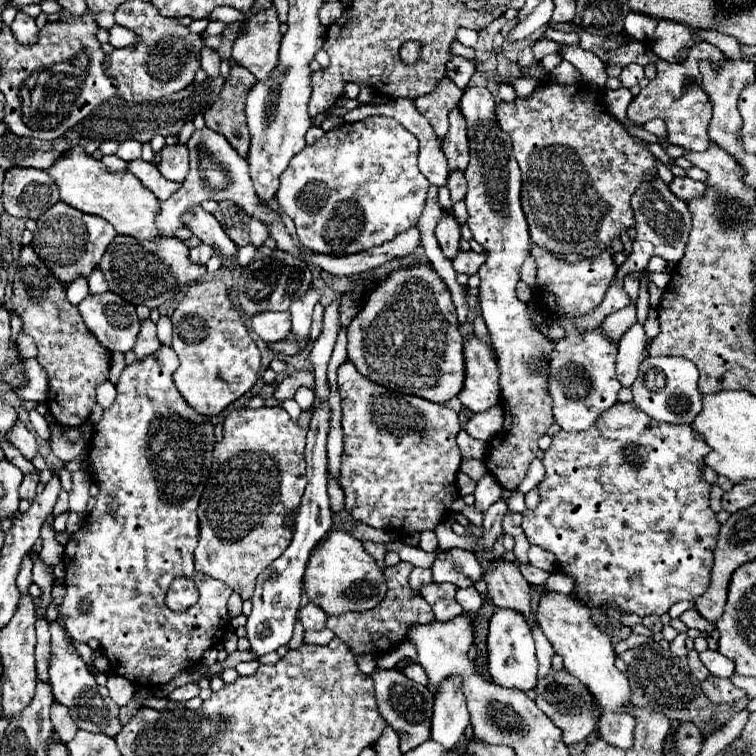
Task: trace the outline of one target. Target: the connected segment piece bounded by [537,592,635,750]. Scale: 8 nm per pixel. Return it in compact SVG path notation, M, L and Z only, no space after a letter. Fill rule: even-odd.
M545 592L541 596L537 620L543 628L543 634L551 642L553 650L559 656L563 656L565 670L575 678L579 678L579 682L583 682L589 694L593 696L595 706L599 710L599 718L597 718L599 738L603 738L607 744L615 748L629 750L633 746L635 716L627 712L627 706L631 704L633 692L627 674L615 668L615 650L611 646L609 634L605 634L591 622L591 614L587 614L587 606L559 592Z

